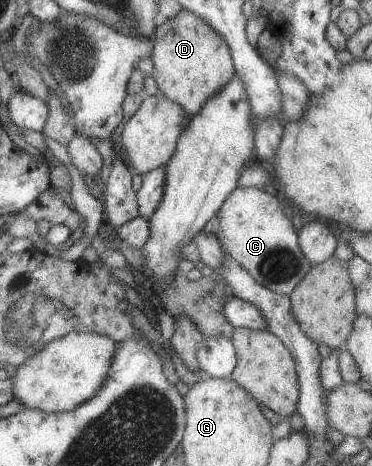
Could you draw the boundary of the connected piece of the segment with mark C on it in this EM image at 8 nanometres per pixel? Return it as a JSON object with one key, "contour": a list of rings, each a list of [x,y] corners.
{"contour":[[[237,186],[227,194],[216,213],[216,218],[218,228],[215,235],[224,253],[231,256],[259,285],[272,292],[289,295],[309,271],[311,265],[300,250],[298,234],[291,226],[291,221],[285,217],[274,191],[253,186]]]}

